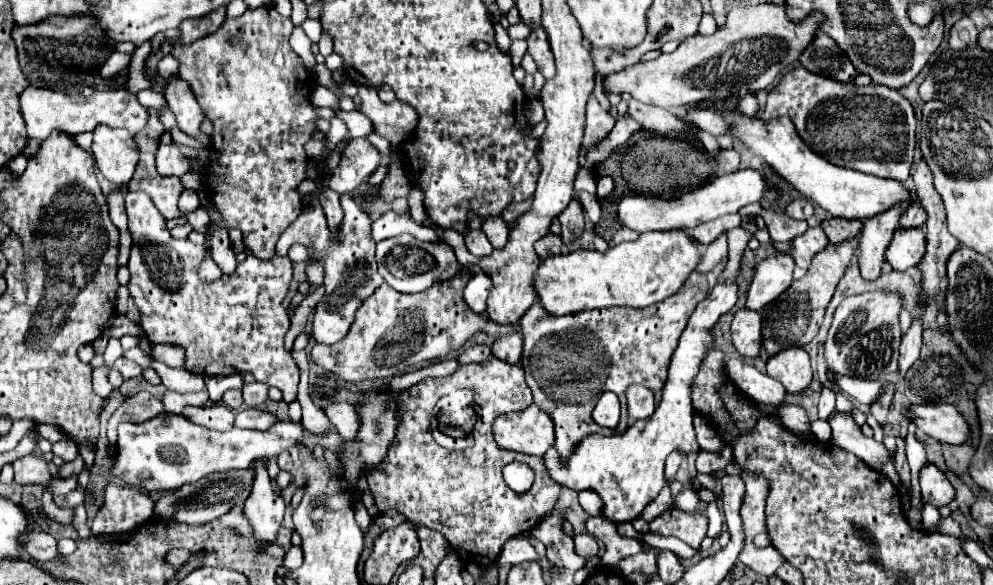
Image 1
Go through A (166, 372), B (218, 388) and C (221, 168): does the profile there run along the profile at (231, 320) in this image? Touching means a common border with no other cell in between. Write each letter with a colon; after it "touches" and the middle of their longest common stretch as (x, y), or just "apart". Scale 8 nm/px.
A: touches (194, 372)
B: touches (222, 374)
C: touches (262, 258)

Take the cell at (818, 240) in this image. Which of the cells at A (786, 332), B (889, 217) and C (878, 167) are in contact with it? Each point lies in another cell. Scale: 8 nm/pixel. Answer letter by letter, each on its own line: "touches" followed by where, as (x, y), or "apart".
A: touches (815, 255)
B: apart
C: apart

